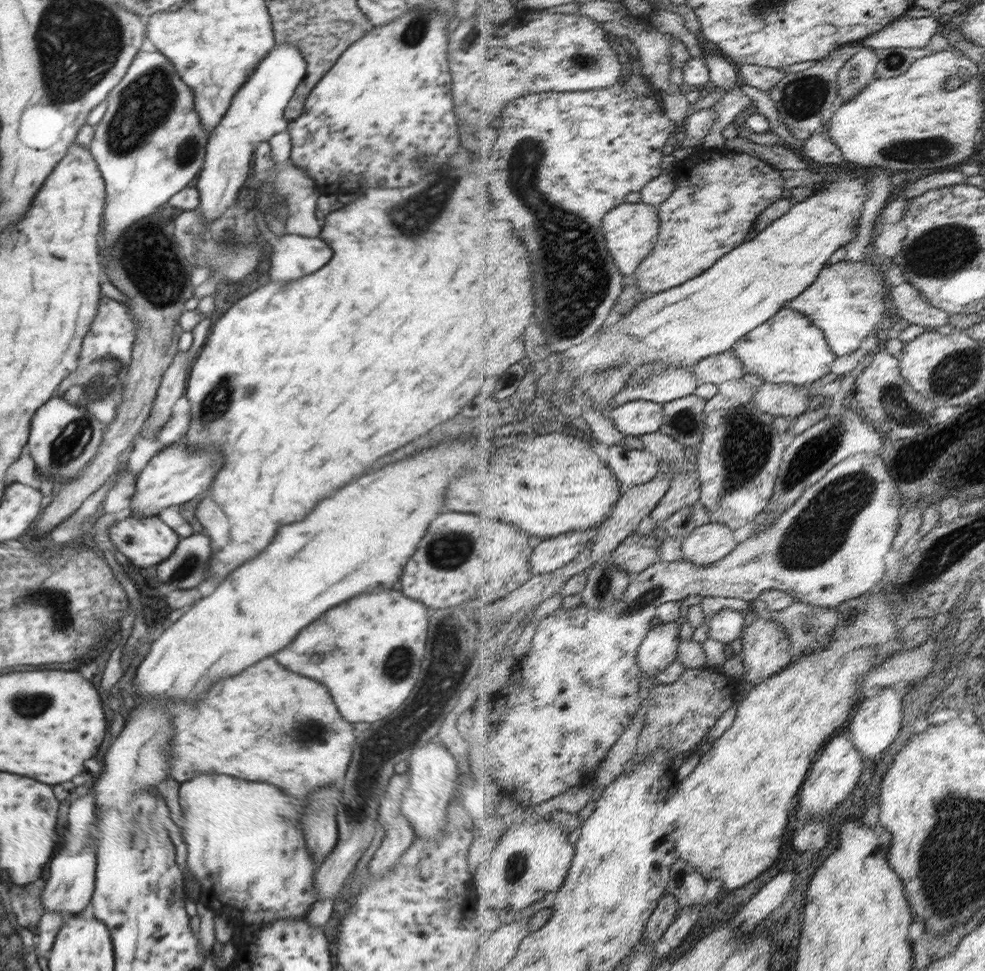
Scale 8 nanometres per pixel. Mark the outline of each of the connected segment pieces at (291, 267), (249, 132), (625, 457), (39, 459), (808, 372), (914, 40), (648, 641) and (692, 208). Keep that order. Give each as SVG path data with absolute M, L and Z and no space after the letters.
M285 234L271 255L272 281L288 283L320 270L331 260L332 248L318 237Z
M294 44L274 47L232 97L232 103L219 124L208 134L205 161L196 182L200 196L198 208L206 224L220 217L238 198L240 188L248 178L250 160L258 143L287 130L289 122L284 118L284 109L305 74L306 61L299 48L294 48Z
M619 444L610 448L609 465L626 487L643 485L660 474L661 458L647 449L630 448Z
M56 395L50 397L32 417L32 430L28 438L28 452L40 468L40 477L59 479L63 482L76 477L96 455L105 427L106 424L92 417L86 408L76 407Z
M782 308L769 323L762 324L750 335L735 345L734 350L744 360L748 373L757 374L764 378L765 382L772 384L784 384L790 382L797 386L810 387L822 377L831 376L832 364L836 360L836 354L831 348L828 338L822 328L819 328L804 312L790 308Z
M933 16L913 19L900 17L886 28L867 37L864 44L877 50L888 47L924 48L930 44L930 38L937 34L936 19Z
M680 622L658 623L652 627L640 648L642 675L653 677L666 670L678 660L682 644L682 625Z
M734 150L721 156L704 157L681 165L677 169L677 175L679 181L676 192L660 207L659 243L635 275L642 291L648 292L648 297L680 287L681 284L704 274L722 257L742 246L750 232L756 230L760 215L772 204L782 200L787 189L784 168L777 168L762 157Z

